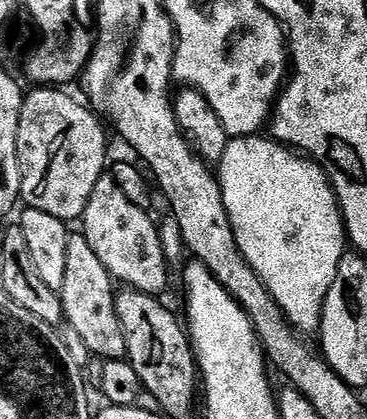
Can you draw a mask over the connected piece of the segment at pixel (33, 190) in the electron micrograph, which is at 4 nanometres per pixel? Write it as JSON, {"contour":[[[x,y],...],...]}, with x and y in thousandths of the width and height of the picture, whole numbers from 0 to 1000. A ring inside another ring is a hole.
{"contour":[[[101,205],[87,212],[93,220],[65,232],[57,243],[57,270],[52,272],[52,329],[46,332],[46,389],[57,396],[57,477],[65,480],[71,489],[82,496],[93,496],[95,501],[117,501],[117,511],[139,511],[150,520],[161,520],[163,525],[180,530],[202,530],[199,525],[218,527],[223,518],[232,513],[232,504],[237,501],[237,482],[248,473],[248,453],[259,453],[259,434],[270,434],[270,425],[275,420],[289,418],[292,411],[292,391],[286,401],[286,315],[275,308],[278,289],[270,284],[262,267],[253,265],[251,255],[234,253],[232,258],[226,251],[218,248],[210,239],[196,239],[193,232],[185,229],[185,217],[177,215],[158,215],[153,208],[144,205]]]}

